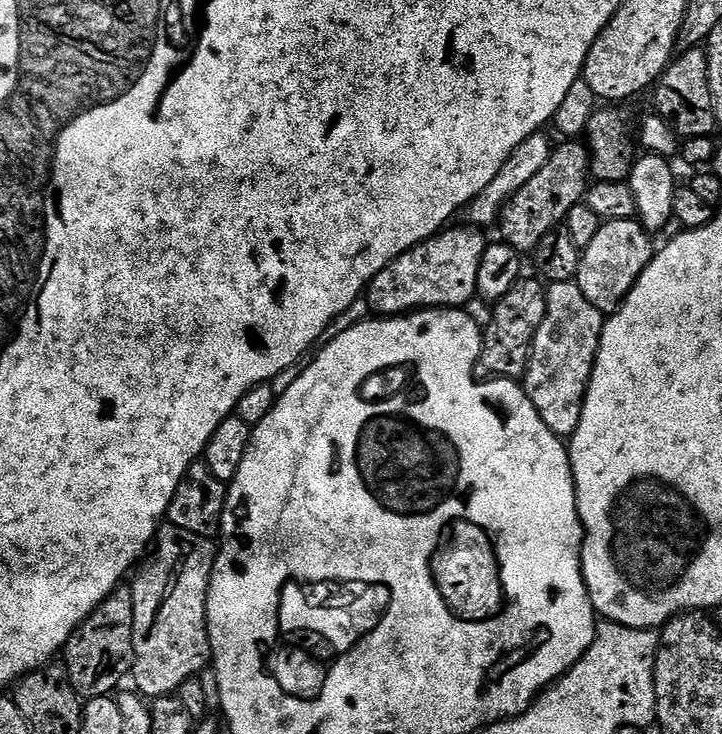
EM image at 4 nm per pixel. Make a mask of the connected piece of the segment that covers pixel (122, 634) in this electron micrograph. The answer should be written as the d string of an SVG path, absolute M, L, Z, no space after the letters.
M121 586L105 598L72 632L62 649L62 664L77 696L112 696L131 673L134 662L134 602L132 589Z

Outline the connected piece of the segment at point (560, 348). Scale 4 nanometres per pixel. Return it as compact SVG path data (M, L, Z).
M575 281L550 282L545 296L546 314L532 337L522 387L551 432L568 440L581 421L581 408L606 318L586 300Z

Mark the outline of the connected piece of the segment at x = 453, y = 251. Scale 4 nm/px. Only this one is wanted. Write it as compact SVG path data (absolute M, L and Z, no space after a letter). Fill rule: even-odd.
M453 226L445 227L443 230L436 233L435 236L431 236L429 240L424 240L421 244L415 244L409 252L403 252L401 256L396 260L391 260L384 269L376 275L372 281L368 284L366 289L366 297L369 302L371 311L375 313L377 317L387 318L389 316L402 316L410 312L419 312L426 308L458 308L463 309L464 304L468 304L471 300L474 300L476 296L476 287L478 286L478 266L482 262L482 254L486 247L486 239L484 240L483 231L477 230L472 226L463 226L464 228L452 228Z

